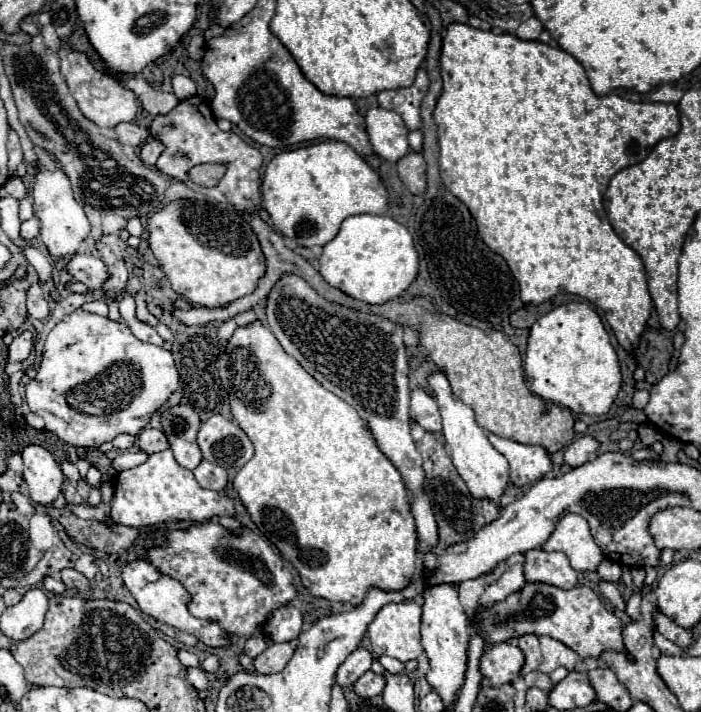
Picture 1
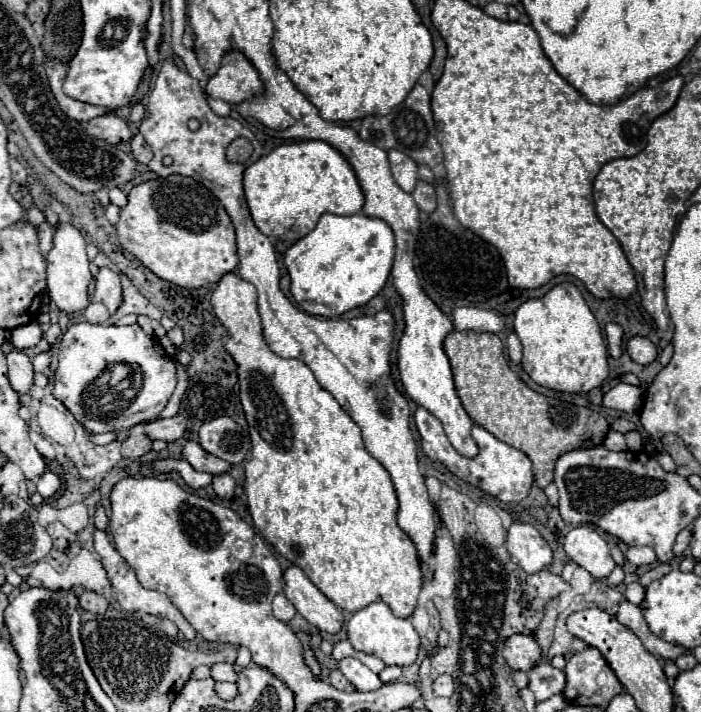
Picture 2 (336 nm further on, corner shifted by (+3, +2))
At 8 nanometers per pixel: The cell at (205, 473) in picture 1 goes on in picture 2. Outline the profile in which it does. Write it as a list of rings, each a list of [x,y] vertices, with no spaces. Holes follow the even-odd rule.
[[[222,473],[222,475],[214,475],[212,487],[214,487],[214,491],[216,491],[216,495],[218,495],[220,499],[232,499],[232,497],[234,497],[236,483],[234,483],[234,479],[230,477],[230,473]]]

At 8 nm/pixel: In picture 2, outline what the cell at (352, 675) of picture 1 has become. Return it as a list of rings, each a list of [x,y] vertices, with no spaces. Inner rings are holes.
[[[342,659],[338,661],[338,669],[344,673],[344,677],[356,687],[356,691],[376,691],[382,687],[382,681],[374,671],[370,671],[364,663],[358,659]]]

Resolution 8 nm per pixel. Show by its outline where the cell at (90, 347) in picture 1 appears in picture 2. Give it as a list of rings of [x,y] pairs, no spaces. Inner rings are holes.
[[[80,321],[60,339],[52,395],[86,431],[118,433],[156,417],[172,397],[176,381],[174,359],[138,323],[118,327]]]

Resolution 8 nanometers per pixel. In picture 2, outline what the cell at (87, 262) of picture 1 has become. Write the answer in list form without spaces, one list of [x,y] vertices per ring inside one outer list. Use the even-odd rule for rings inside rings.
[[[100,267],[96,275],[96,289],[94,289],[94,301],[104,303],[110,313],[114,313],[122,301],[122,289],[120,289],[120,275],[114,273],[108,267]]]

